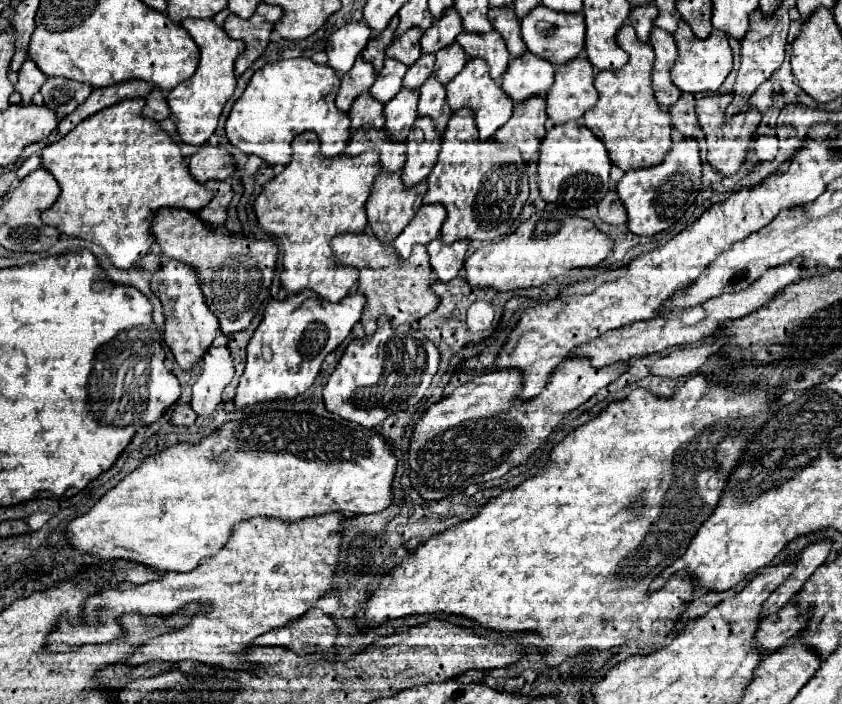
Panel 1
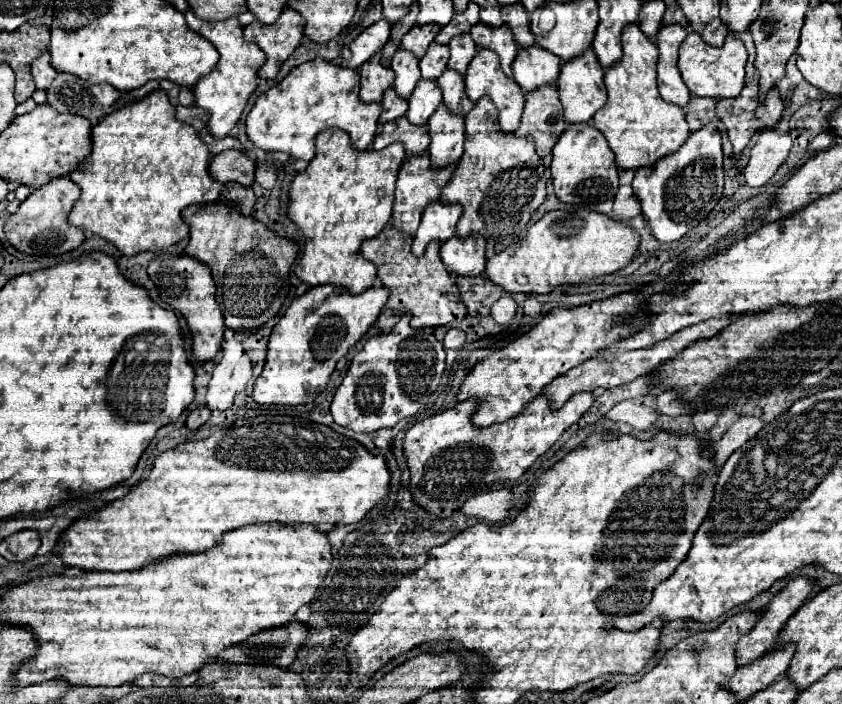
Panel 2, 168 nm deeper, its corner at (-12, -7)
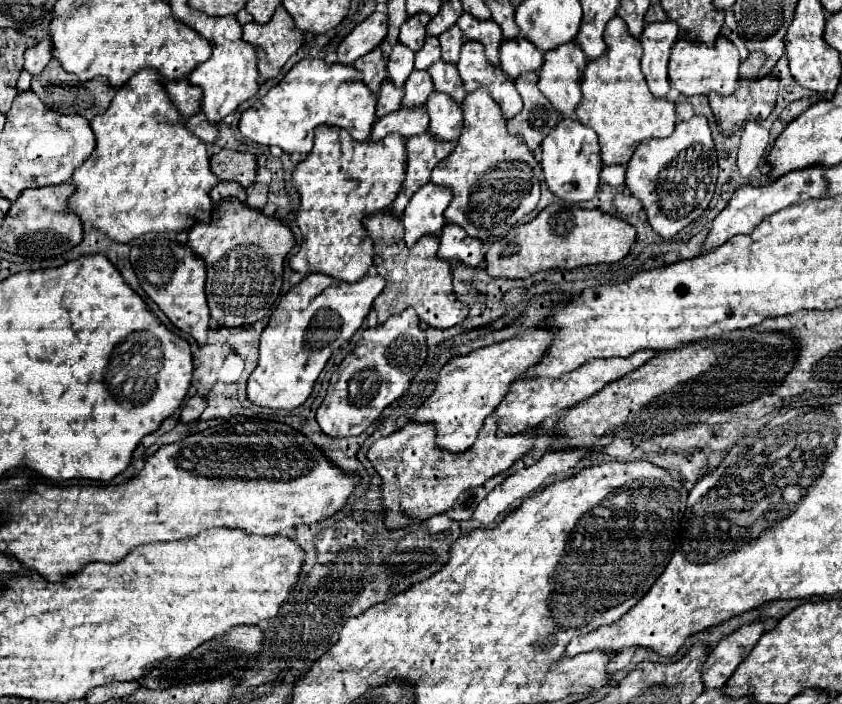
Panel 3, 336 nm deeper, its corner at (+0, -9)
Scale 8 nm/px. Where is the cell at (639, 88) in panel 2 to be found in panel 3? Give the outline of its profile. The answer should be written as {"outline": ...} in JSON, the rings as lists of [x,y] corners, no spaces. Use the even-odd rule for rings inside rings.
{"outline":[[[613,17],[607,23],[605,43],[607,43],[607,51],[599,59],[591,59],[587,63],[587,69],[583,71],[583,81],[581,81],[583,101],[577,105],[575,113],[583,125],[589,125],[599,135],[599,147],[601,147],[603,163],[605,165],[625,165],[631,159],[635,147],[645,137],[669,137],[669,133],[673,131],[673,127],[677,123],[675,103],[669,101],[667,97],[653,97],[651,91],[647,89],[645,77],[641,73],[641,43],[639,43],[639,39],[629,35],[627,25],[621,17]]]}

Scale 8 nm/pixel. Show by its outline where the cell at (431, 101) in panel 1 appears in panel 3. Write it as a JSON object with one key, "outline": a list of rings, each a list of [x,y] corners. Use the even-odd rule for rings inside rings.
{"outline":[[[439,59],[435,61],[431,67],[429,67],[429,73],[433,77],[433,85],[437,91],[443,91],[443,93],[449,93],[455,101],[463,103],[465,99],[465,89],[463,89],[463,83],[459,81],[459,73],[457,73],[457,67]]]}

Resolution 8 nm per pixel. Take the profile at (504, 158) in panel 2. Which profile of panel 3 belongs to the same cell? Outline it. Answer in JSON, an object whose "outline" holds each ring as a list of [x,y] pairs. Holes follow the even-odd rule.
{"outline":[[[487,89],[469,93],[463,101],[463,133],[455,151],[431,173],[431,181],[453,189],[453,201],[445,211],[449,223],[461,225],[469,237],[493,243],[505,237],[527,213],[537,207],[541,167],[523,137],[507,133],[507,119]]]}

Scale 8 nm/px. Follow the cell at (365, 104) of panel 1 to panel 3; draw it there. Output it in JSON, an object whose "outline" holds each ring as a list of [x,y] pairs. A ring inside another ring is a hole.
{"outline":[[[385,81],[385,83],[381,85],[381,91],[379,91],[377,117],[389,115],[389,113],[401,109],[401,101],[403,101],[403,89],[395,87],[391,81]]]}

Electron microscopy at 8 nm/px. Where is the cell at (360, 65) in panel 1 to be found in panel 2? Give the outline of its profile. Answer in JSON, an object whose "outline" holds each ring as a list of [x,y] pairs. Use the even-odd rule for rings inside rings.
{"outline":[[[367,61],[359,69],[361,75],[361,93],[359,99],[361,103],[379,103],[383,99],[385,89],[393,85],[395,73],[377,61]]]}

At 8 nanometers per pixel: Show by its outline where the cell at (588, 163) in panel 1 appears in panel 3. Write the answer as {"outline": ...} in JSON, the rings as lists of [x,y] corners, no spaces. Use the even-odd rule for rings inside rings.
{"outline":[[[567,117],[559,121],[559,125],[543,139],[541,149],[541,167],[545,173],[545,183],[557,197],[565,201],[589,201],[595,197],[603,163],[599,157],[597,133],[591,127]]]}

